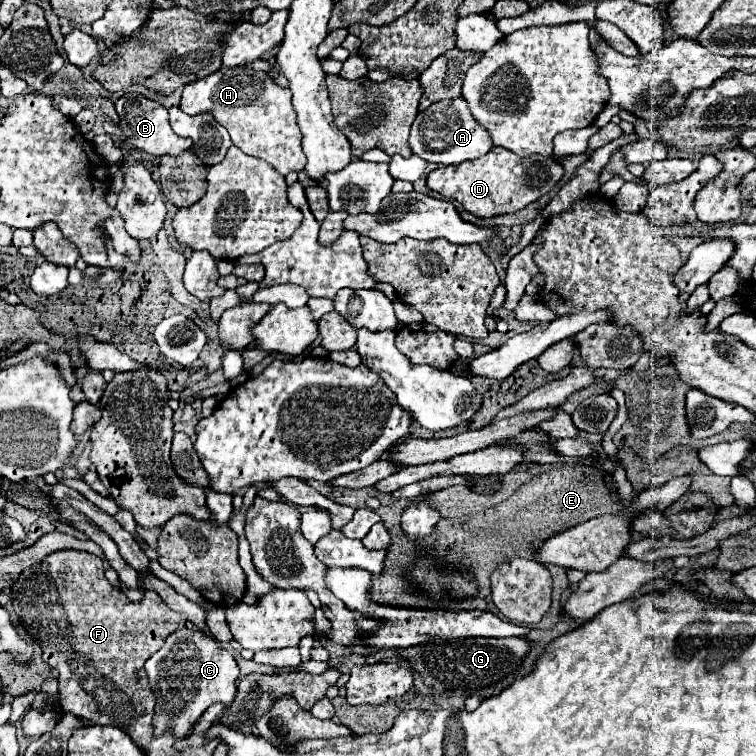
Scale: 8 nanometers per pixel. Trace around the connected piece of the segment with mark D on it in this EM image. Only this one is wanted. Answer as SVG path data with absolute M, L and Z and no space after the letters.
M495 146L481 158L465 160L453 166L439 166L427 176L427 186L445 198L461 202L463 208L475 216L497 216L505 212L517 212L539 200L543 194L549 194L563 176L565 168L553 156L533 154L521 158L507 148Z

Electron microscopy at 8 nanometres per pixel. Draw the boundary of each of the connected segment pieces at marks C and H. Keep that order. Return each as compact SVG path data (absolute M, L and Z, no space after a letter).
M181 628L169 634L163 648L145 662L145 670L149 686L157 698L153 716L153 734L157 738L169 732L175 740L183 740L191 736L195 722L209 706L221 702L229 708L233 704L239 666L231 652L205 632Z
M241 66L241 68L221 68L219 72L213 72L211 76L205 76L203 80L189 82L183 86L183 96L181 96L181 110L187 114L199 114L199 112L211 112L215 120L227 128L233 144L241 148L245 154L261 158L269 162L279 174L289 174L291 170L300 172L304 169L307 158L302 150L302 133L295 112L291 106L291 92L289 88L281 88L273 82L273 78L265 72L255 72L253 68Z

